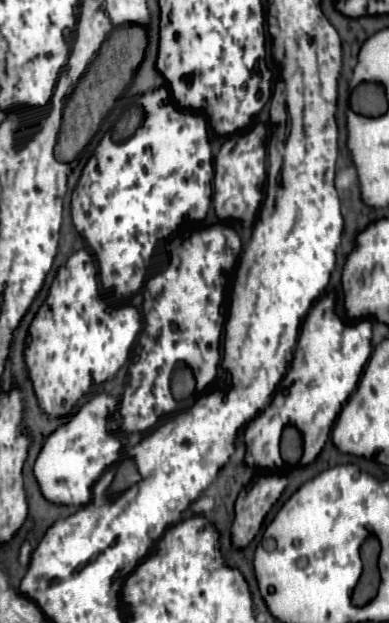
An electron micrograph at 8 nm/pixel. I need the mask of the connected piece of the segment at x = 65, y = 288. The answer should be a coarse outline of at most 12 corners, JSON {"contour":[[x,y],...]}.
{"contour":[[91,251],[29,325],[41,409],[67,415],[129,359],[137,307],[107,309]]}

